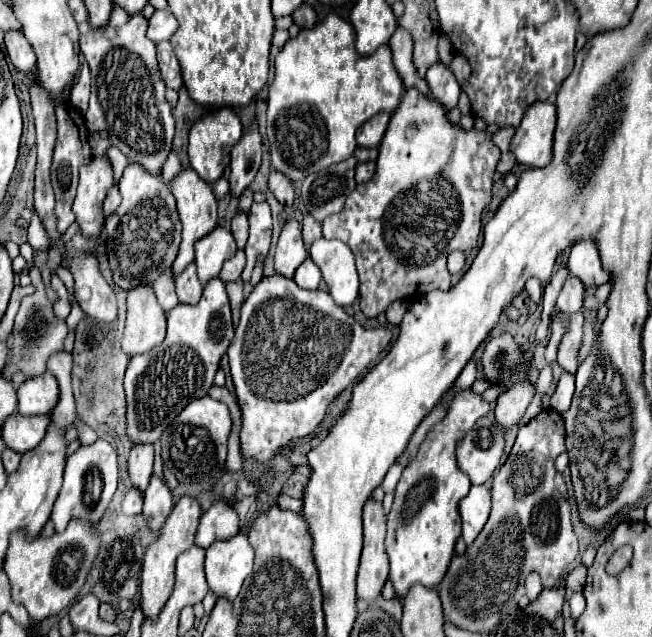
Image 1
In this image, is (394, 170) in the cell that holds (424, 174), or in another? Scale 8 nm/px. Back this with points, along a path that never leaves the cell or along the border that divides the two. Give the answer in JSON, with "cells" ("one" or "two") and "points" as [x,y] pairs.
{"cells":"one","points":[[409,167]]}

